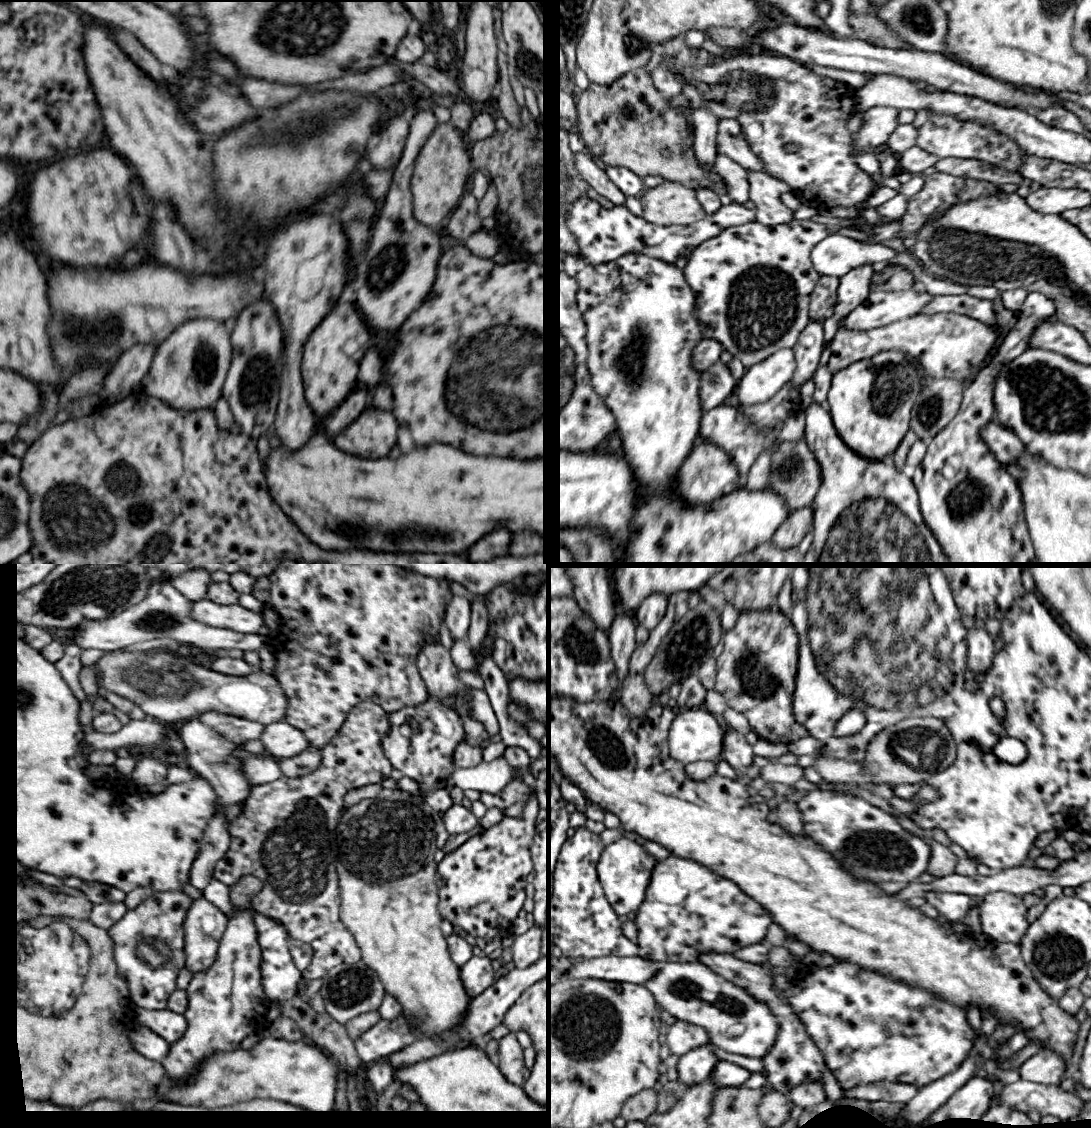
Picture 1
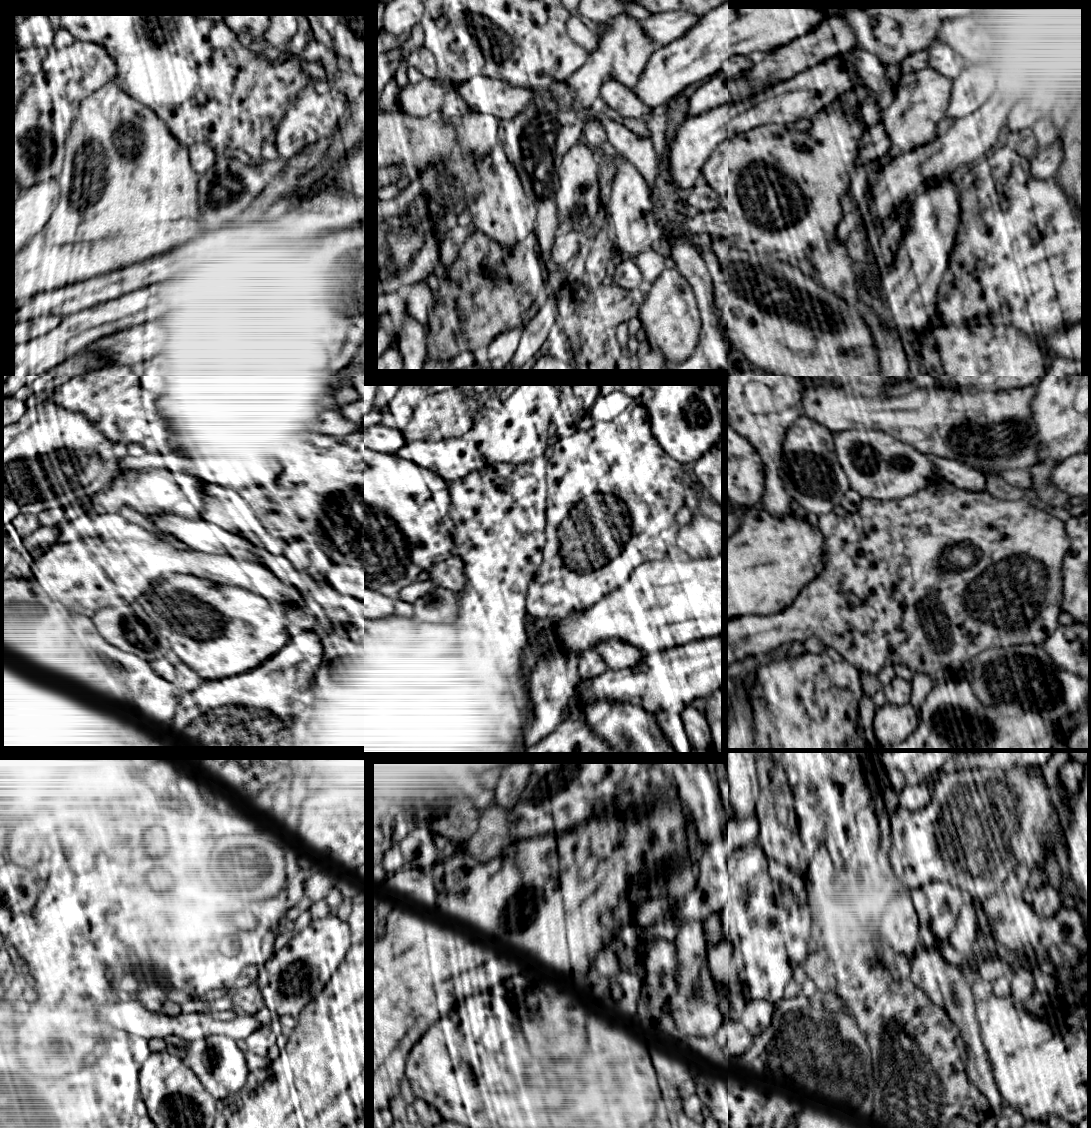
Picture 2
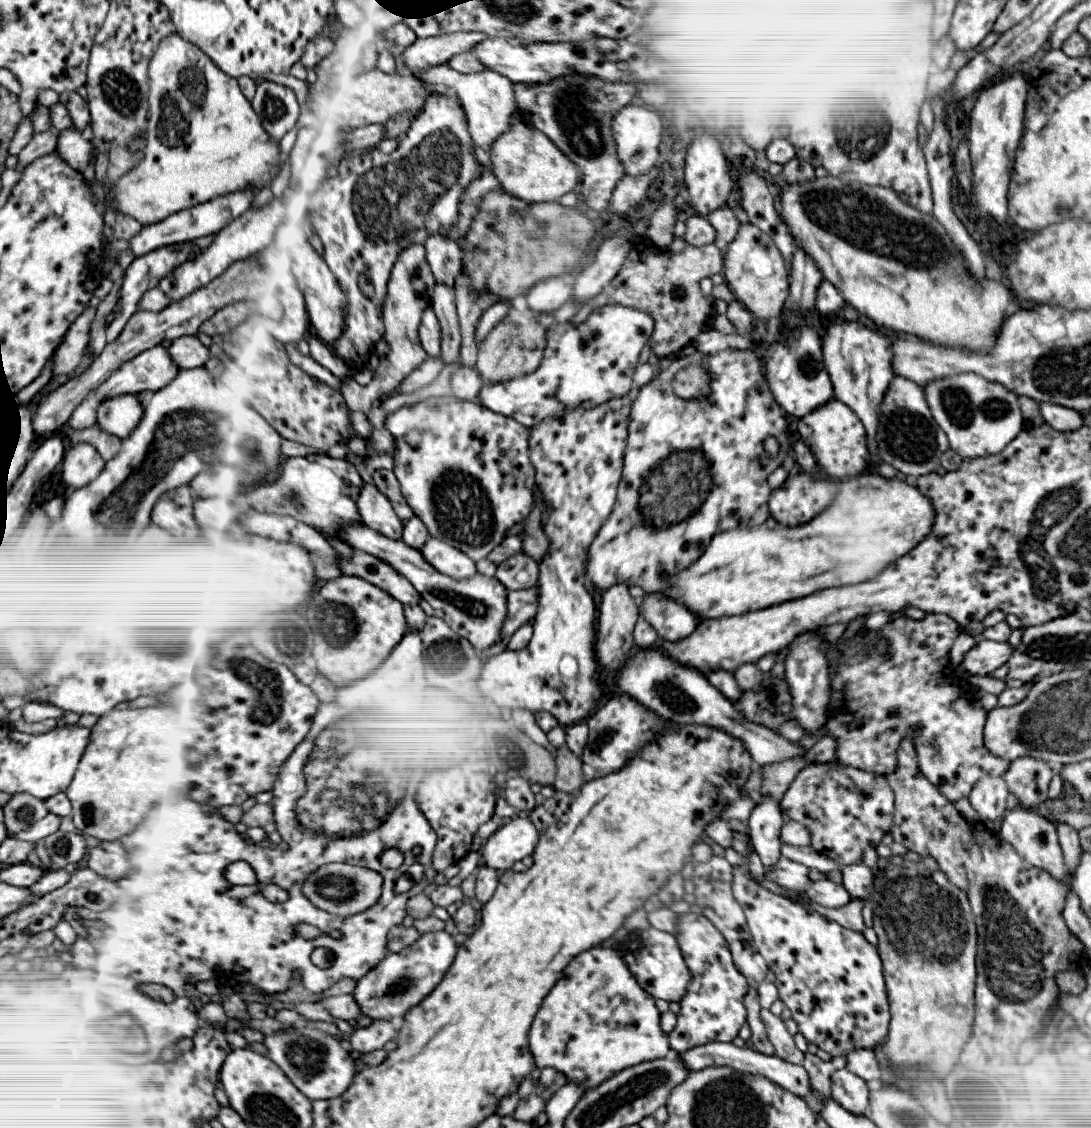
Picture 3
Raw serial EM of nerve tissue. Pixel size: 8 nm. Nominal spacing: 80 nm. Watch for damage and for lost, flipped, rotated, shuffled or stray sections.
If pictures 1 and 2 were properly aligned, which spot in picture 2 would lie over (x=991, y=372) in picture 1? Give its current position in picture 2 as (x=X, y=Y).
(x=60, y=604)

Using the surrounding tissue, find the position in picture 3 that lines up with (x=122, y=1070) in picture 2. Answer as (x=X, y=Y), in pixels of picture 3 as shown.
(x=199, y=1062)

